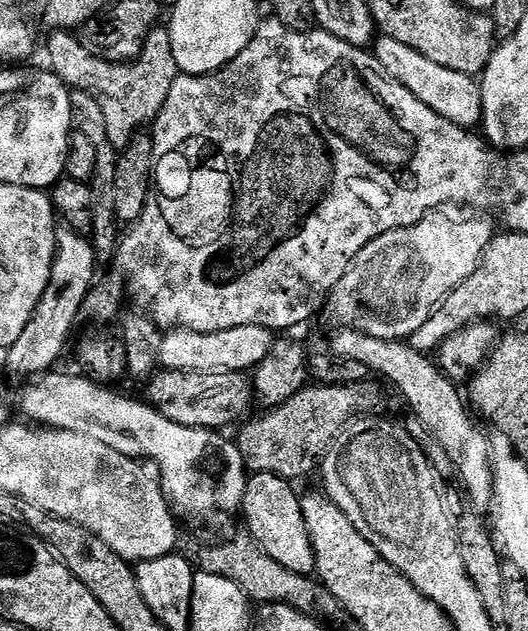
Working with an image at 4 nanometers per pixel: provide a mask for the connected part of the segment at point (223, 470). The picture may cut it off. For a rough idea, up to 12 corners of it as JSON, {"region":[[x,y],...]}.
{"region":[[82,374],[28,382],[32,424],[156,463],[182,522],[242,508],[238,446]]}

